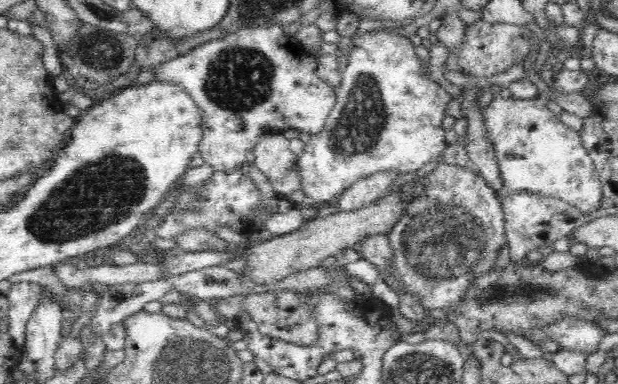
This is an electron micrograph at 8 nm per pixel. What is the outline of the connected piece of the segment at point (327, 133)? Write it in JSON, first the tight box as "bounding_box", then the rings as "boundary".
{"bounding_box":[298,28,451,205],"boundary":[[[379,28],[357,34],[349,46],[348,63],[342,71],[335,107],[324,122],[323,130],[306,141],[299,156],[298,196],[313,199],[318,205],[338,201],[351,185],[379,171],[415,172],[440,157],[448,145],[443,119],[451,97],[431,76],[425,75],[430,73],[429,61],[424,62],[415,54],[409,36]]]}

